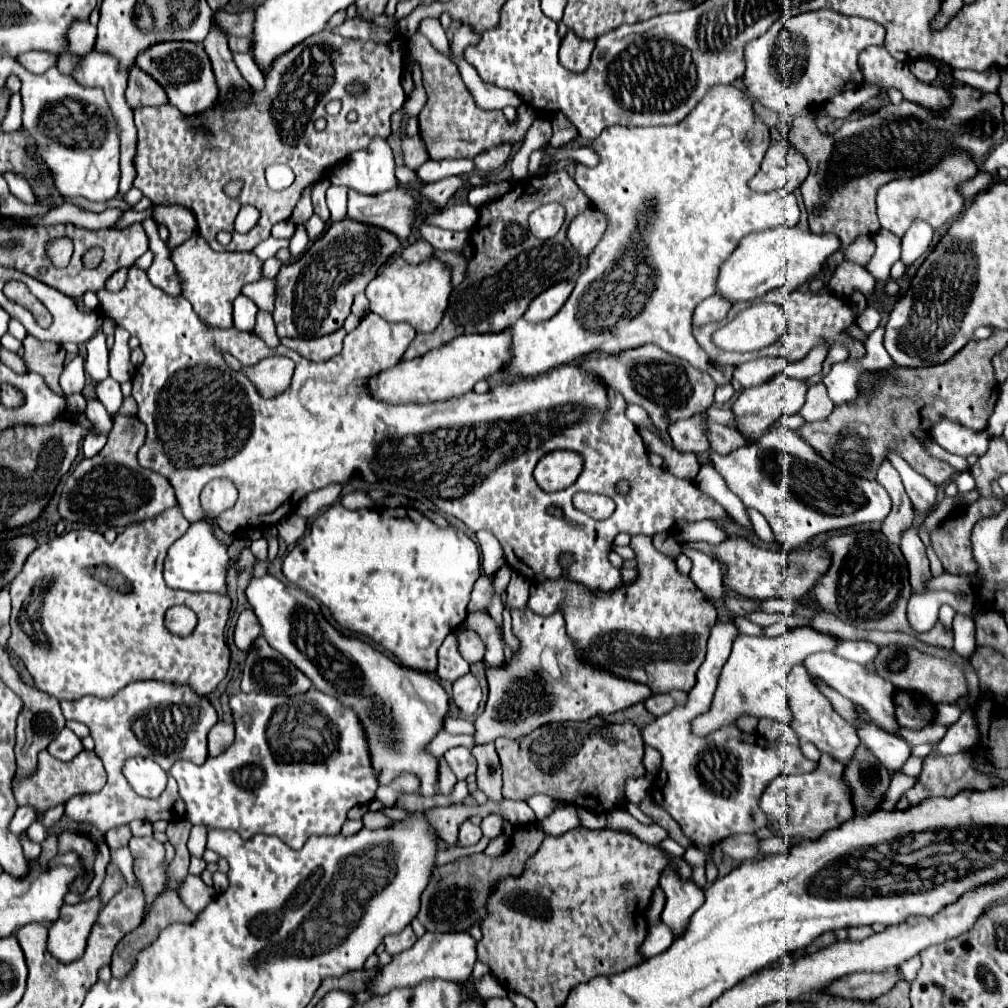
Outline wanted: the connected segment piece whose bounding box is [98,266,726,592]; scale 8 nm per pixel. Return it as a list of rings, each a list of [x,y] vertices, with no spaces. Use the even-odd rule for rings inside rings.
[[[130,268],[128,270],[128,284],[120,290],[120,292],[108,292],[108,290],[104,290],[104,292],[98,292],[98,298],[100,298],[100,306],[102,306],[102,314],[104,316],[108,316],[108,318],[112,318],[118,326],[122,326],[122,328],[126,328],[128,330],[130,336],[136,336],[138,340],[140,340],[140,348],[142,348],[142,352],[146,354],[146,360],[144,360],[144,364],[136,370],[136,374],[134,374],[134,378],[132,378],[132,396],[136,398],[136,402],[138,402],[138,418],[146,424],[146,428],[148,428],[148,436],[146,436],[146,444],[144,444],[144,448],[140,448],[140,452],[138,452],[138,462],[140,462],[140,466],[144,466],[144,468],[148,468],[148,470],[156,470],[156,472],[160,472],[162,476],[166,476],[168,478],[168,482],[174,486],[174,492],[176,492],[176,498],[178,498],[178,504],[180,504],[180,508],[182,508],[182,514],[186,514],[186,520],[188,522],[198,522],[198,520],[204,520],[204,516],[206,516],[206,512],[202,510],[202,506],[200,506],[200,492],[202,492],[202,488],[204,488],[204,484],[208,484],[208,480],[214,480],[216,476],[228,476],[230,480],[234,480],[234,484],[236,484],[236,488],[238,488],[238,492],[240,492],[240,496],[238,496],[238,500],[236,500],[236,504],[232,506],[232,508],[228,508],[226,512],[222,512],[220,516],[218,516],[218,526],[226,532],[226,534],[234,534],[234,532],[238,532],[238,528],[240,530],[246,530],[246,528],[260,528],[260,526],[274,526],[274,524],[278,524],[280,522],[280,518],[284,518],[284,516],[288,516],[288,512],[292,512],[294,508],[296,508],[296,504],[308,494],[308,492],[312,492],[312,490],[320,490],[320,488],[326,488],[328,484],[342,484],[342,486],[346,486],[348,482],[350,482],[350,478],[354,476],[354,474],[358,474],[358,476],[362,476],[362,480],[366,480],[368,484],[376,484],[376,482],[388,482],[388,484],[396,484],[396,486],[404,486],[404,488],[410,488],[410,490],[414,490],[414,492],[420,492],[424,498],[428,498],[442,514],[448,514],[448,516],[454,516],[454,518],[458,518],[458,520],[462,520],[472,532],[478,532],[478,530],[488,530],[488,532],[492,532],[496,538],[498,538],[498,542],[504,546],[504,554],[506,554],[506,542],[508,542],[508,546],[510,546],[510,550],[514,552],[514,556],[522,562],[522,564],[526,564],[528,568],[518,568],[516,566],[516,572],[520,572],[522,576],[526,576],[528,580],[536,580],[536,582],[542,582],[542,580],[556,580],[556,578],[560,578],[562,576],[562,572],[564,572],[564,568],[562,568],[562,564],[560,564],[560,556],[562,554],[572,554],[574,556],[574,562],[570,564],[570,568],[568,568],[568,576],[572,578],[572,580],[576,580],[576,582],[580,582],[580,584],[584,584],[584,586],[588,586],[588,588],[598,588],[598,590],[612,590],[612,588],[619,588],[624,584],[621,578],[620,570],[615,568],[614,566],[610,566],[610,562],[608,562],[608,558],[606,558],[606,554],[610,552],[610,544],[612,544],[612,540],[614,540],[614,536],[618,534],[618,532],[628,532],[630,536],[634,536],[634,534],[646,534],[646,536],[654,536],[654,534],[660,534],[660,532],[674,532],[676,530],[676,526],[680,524],[680,522],[696,522],[696,520],[704,520],[704,518],[710,518],[710,520],[720,520],[720,518],[726,518],[726,510],[718,504],[718,502],[714,502],[710,496],[706,496],[698,486],[696,486],[696,482],[692,482],[692,480],[680,480],[680,478],[676,478],[676,476],[672,476],[670,472],[666,472],[666,470],[662,470],[662,468],[654,468],[652,464],[650,464],[650,460],[648,460],[648,450],[646,450],[646,446],[644,446],[644,440],[642,440],[642,436],[640,436],[640,432],[638,432],[638,428],[634,426],[634,424],[630,424],[630,420],[626,418],[626,414],[624,414],[624,410],[626,410],[626,402],[620,402],[620,404],[614,404],[614,398],[612,398],[612,392],[606,388],[606,384],[602,382],[602,380],[598,380],[592,372],[584,372],[578,364],[566,364],[566,366],[558,366],[558,368],[554,368],[554,370],[548,370],[546,374],[540,374],[540,376],[532,376],[532,378],[522,378],[522,380],[514,380],[512,384],[502,384],[502,386],[496,386],[496,388],[490,388],[486,394],[476,394],[476,392],[466,392],[466,394],[462,394],[462,396],[456,396],[456,398],[450,398],[450,400],[442,400],[442,402],[430,402],[430,404],[388,404],[388,402],[382,402],[382,400],[376,400],[374,396],[372,396],[372,392],[368,390],[368,386],[366,386],[366,382],[372,378],[372,376],[376,376],[376,374],[380,374],[382,370],[388,370],[388,368],[394,368],[396,364],[400,364],[402,362],[402,354],[406,352],[406,348],[408,348],[408,344],[410,344],[410,336],[416,336],[416,330],[410,326],[410,324],[406,324],[406,322],[386,322],[384,318],[380,318],[378,314],[374,314],[374,312],[370,312],[370,314],[366,314],[364,316],[364,320],[360,320],[360,324],[344,338],[344,348],[342,348],[342,352],[338,354],[338,356],[334,356],[332,360],[328,360],[328,362],[310,362],[310,360],[306,360],[306,358],[302,358],[300,354],[296,354],[294,350],[290,350],[290,348],[286,348],[286,346],[276,346],[276,348],[270,348],[270,346],[266,346],[256,334],[252,334],[252,332],[240,332],[240,330],[236,330],[236,328],[228,328],[228,330],[222,330],[222,328],[212,328],[212,326],[206,326],[198,316],[196,316],[196,312],[192,310],[192,304],[186,300],[186,298],[182,298],[182,296],[176,296],[176,298],[172,298],[172,296],[166,296],[164,292],[160,292],[160,288],[156,288],[156,286],[152,286],[152,284],[148,284],[148,276],[146,276],[146,272],[144,270],[138,270],[138,268]],[[224,352],[230,352],[232,356],[242,356],[244,358],[244,368],[248,368],[248,366],[254,366],[254,364],[258,364],[260,360],[264,360],[264,358],[268,358],[268,356],[274,356],[274,354],[282,354],[282,356],[288,356],[288,358],[292,358],[294,360],[294,364],[296,364],[296,370],[294,370],[294,376],[292,376],[292,382],[290,382],[290,386],[282,392],[282,394],[278,394],[278,396],[272,396],[272,398],[264,398],[264,396],[260,396],[260,392],[256,390],[256,386],[246,378],[246,374],[244,372],[234,372],[228,364],[226,364],[226,360],[222,358],[222,354]],[[166,358],[178,358],[180,362],[182,362],[182,374],[176,370],[176,366],[170,362],[170,360],[166,360]],[[180,396],[182,396],[182,424],[170,424],[172,420],[174,420],[174,414],[178,412],[176,408],[178,408],[178,404],[180,404]],[[558,448],[566,448],[566,450],[576,450],[576,452],[580,452],[582,456],[584,456],[584,472],[580,474],[580,478],[572,484],[572,486],[568,486],[566,490],[562,490],[562,492],[554,492],[554,494],[546,494],[544,490],[540,490],[538,488],[538,484],[534,482],[534,476],[532,476],[532,472],[534,472],[534,466],[538,464],[538,460],[542,458],[542,454],[548,454],[548,452],[552,452],[552,450],[558,450]],[[622,480],[626,480],[628,482],[628,486],[630,486],[630,490],[626,492],[626,494],[622,494],[622,492],[618,492],[618,482],[622,482]],[[576,492],[596,492],[596,494],[604,494],[604,496],[608,496],[608,498],[612,498],[614,502],[616,502],[616,510],[614,510],[614,514],[608,518],[608,520],[604,520],[604,522],[596,522],[596,520],[592,520],[592,518],[588,518],[586,514],[582,514],[582,512],[578,512],[574,506],[572,506],[572,496],[576,494]],[[550,504],[556,504],[556,506],[560,506],[562,508],[562,512],[564,512],[564,518],[554,518],[554,516],[550,516],[550,514],[546,514],[546,508],[550,506]]]

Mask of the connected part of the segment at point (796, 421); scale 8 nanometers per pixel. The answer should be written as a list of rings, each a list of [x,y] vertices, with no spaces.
[[[800,414],[786,416],[786,418],[780,418],[778,420],[778,428],[788,428],[788,430],[798,430],[802,424],[804,424],[804,420],[802,420]]]

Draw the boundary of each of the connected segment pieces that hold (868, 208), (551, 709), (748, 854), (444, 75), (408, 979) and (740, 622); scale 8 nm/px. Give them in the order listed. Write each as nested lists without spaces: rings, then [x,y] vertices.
[[[956,86],[950,88],[954,94],[954,104],[946,114],[932,114],[924,112],[916,104],[908,104],[902,100],[898,106],[886,104],[880,112],[866,114],[860,120],[846,120],[842,128],[832,136],[822,136],[816,126],[804,126],[804,116],[794,120],[792,128],[792,144],[806,154],[810,164],[810,174],[800,186],[804,206],[808,210],[808,222],[812,232],[834,232],[840,236],[842,246],[848,246],[860,234],[876,234],[880,230],[880,222],[876,216],[876,190],[886,182],[900,178],[900,176],[916,176],[928,170],[930,164],[936,164],[938,158],[944,154],[944,148],[964,148],[972,152],[976,158],[986,156],[996,144],[1004,140],[1004,116],[1002,116],[1002,98],[998,92],[982,92],[972,86]]]
[[[526,608],[512,610],[512,630],[520,640],[520,652],[510,664],[502,668],[490,666],[486,670],[490,694],[484,712],[474,722],[476,730],[472,738],[476,744],[494,742],[498,736],[520,738],[550,722],[584,722],[592,716],[614,714],[646,700],[652,694],[650,688],[644,688],[644,684],[620,680],[610,672],[580,660],[576,656],[576,646],[568,640],[560,612],[552,616],[536,616]]]
[[[736,834],[722,840],[718,846],[732,860],[752,860],[754,856],[758,856],[756,844],[758,840],[752,834]]]
[[[416,32],[410,38],[412,54],[416,56],[416,62],[422,68],[422,80],[428,94],[428,100],[418,114],[420,120],[420,132],[422,140],[426,144],[430,160],[444,160],[444,158],[474,158],[480,152],[500,144],[500,142],[520,142],[524,136],[524,130],[528,124],[534,122],[536,112],[522,104],[518,108],[518,122],[510,124],[502,110],[482,110],[476,106],[472,94],[464,86],[458,66],[452,64],[444,54],[434,50],[434,46],[428,42],[428,38],[420,32]]]
[[[426,932],[412,948],[400,952],[400,956],[392,956],[392,962],[388,966],[382,966],[380,976],[372,980],[370,990],[374,994],[390,992],[392,988],[410,988],[420,984],[422,980],[470,980],[472,968],[476,962],[476,940],[468,932]]]
[[[734,616],[734,624],[738,626],[740,634],[762,634],[762,628],[758,624],[754,624],[754,622],[750,622],[750,620],[742,618],[742,616],[738,616],[738,618]]]

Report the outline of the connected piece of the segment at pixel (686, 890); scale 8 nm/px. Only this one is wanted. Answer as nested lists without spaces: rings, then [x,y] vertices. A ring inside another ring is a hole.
[[[668,864],[662,872],[658,886],[666,894],[662,922],[668,924],[676,936],[680,936],[686,930],[690,916],[702,906],[704,892],[692,880],[682,880],[672,864]]]

